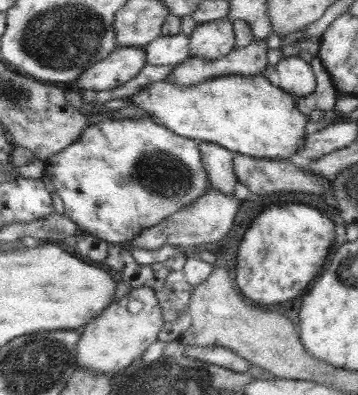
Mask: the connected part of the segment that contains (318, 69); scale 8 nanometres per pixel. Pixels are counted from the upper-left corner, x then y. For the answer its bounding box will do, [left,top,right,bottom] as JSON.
[295,57,338,116]

